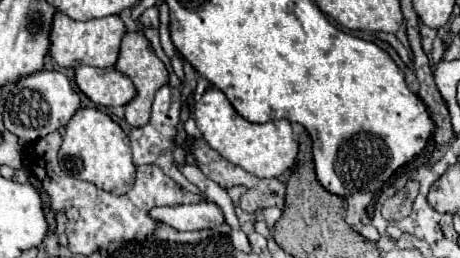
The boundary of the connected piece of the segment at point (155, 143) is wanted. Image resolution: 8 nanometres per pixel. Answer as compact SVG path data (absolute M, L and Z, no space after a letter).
M166 84L166 86L162 86L162 88L156 92L156 98L154 98L154 104L152 104L150 122L148 122L146 126L132 128L130 134L128 134L130 144L132 144L132 150L134 150L134 164L136 164L136 166L154 164L162 150L172 150L174 164L178 164L178 166L184 166L184 164L186 164L186 146L178 146L176 140L174 140L174 138L176 138L176 130L178 130L178 122L180 122L180 108L182 108L180 90L170 88L170 86Z

